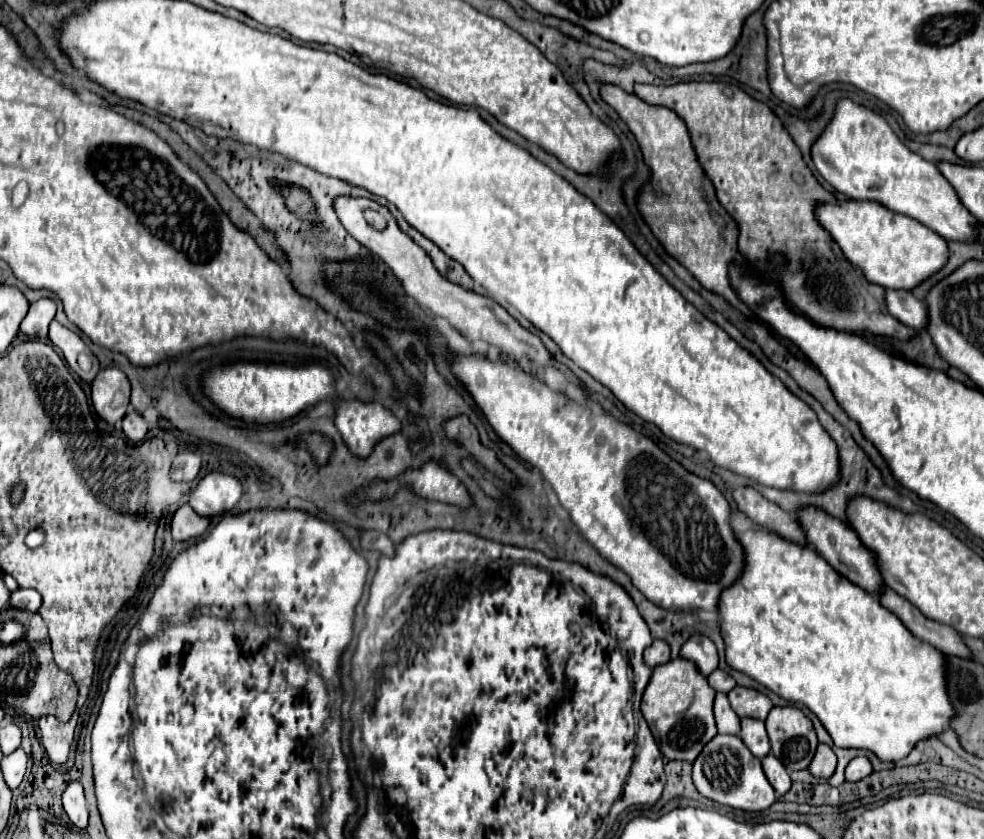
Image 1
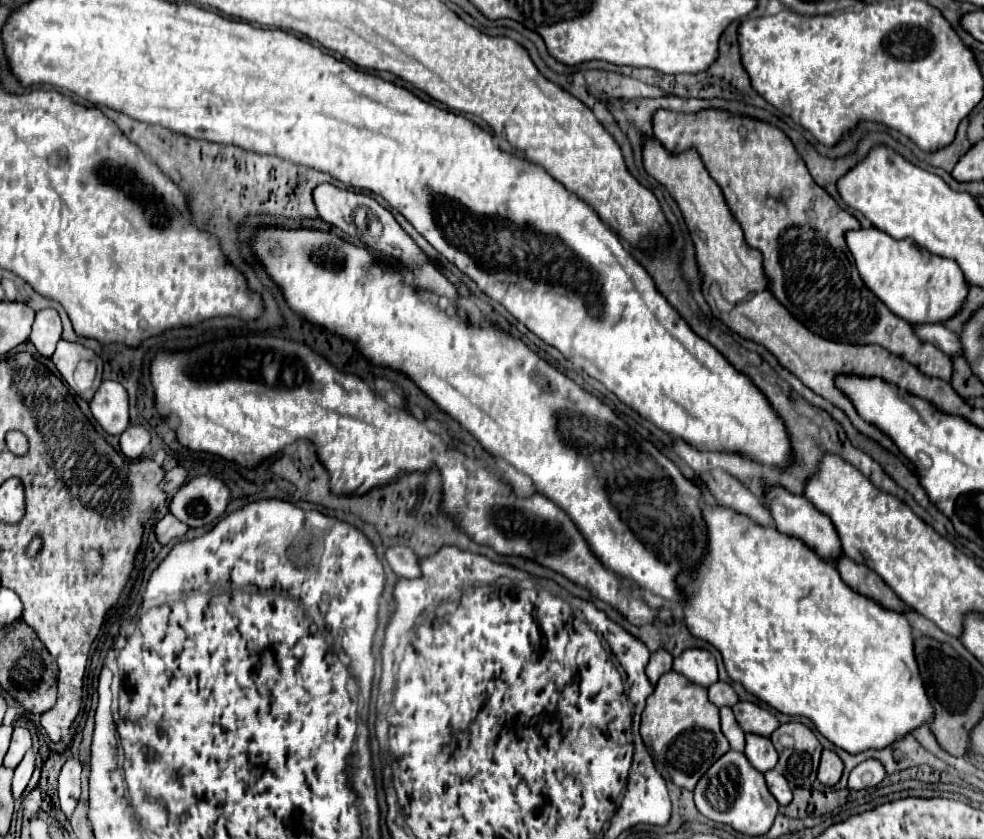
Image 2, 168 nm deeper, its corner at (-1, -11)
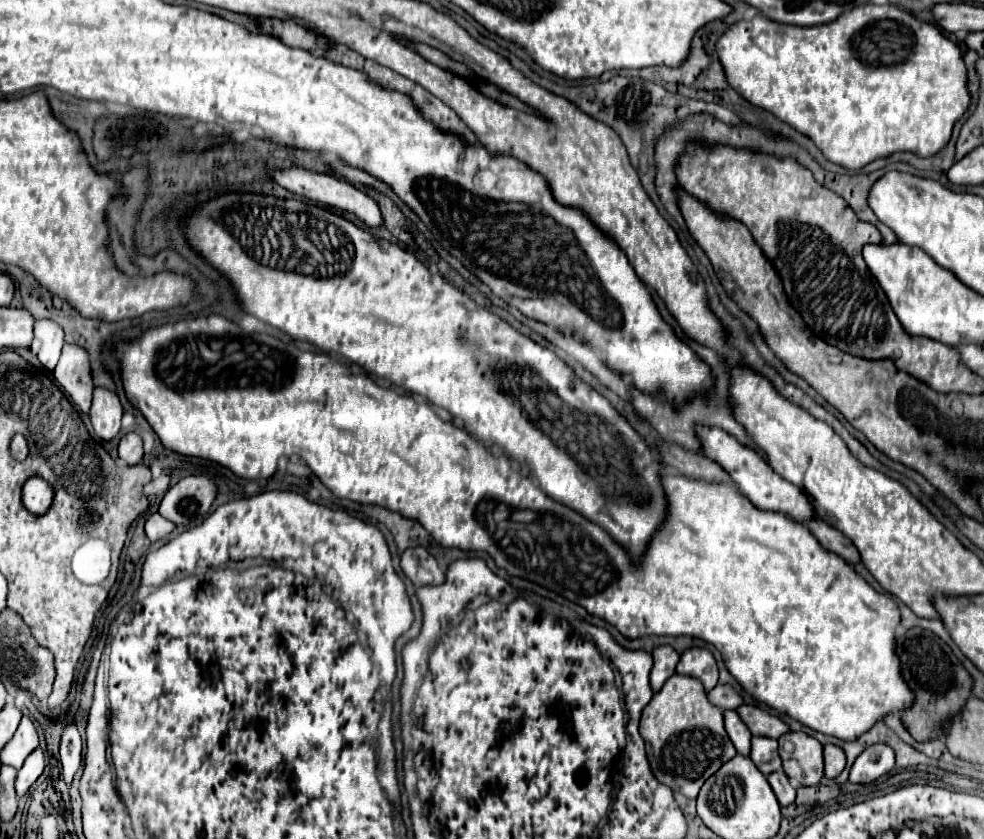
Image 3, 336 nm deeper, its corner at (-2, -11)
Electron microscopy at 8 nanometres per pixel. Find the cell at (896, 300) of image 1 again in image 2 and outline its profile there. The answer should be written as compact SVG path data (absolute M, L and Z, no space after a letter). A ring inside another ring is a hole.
M924 322L924 324L914 324L912 328L914 328L916 336L922 342L928 342L928 344L938 346L948 356L960 356L962 354L962 346L958 342L958 336L954 332L950 332L948 328L944 328L942 324Z

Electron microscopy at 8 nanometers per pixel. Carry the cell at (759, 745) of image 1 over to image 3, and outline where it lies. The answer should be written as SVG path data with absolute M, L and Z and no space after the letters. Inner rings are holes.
M763 736L751 738L751 756L749 758L765 776L781 770L781 758L779 758L777 748L779 748L779 744L773 738L763 738Z

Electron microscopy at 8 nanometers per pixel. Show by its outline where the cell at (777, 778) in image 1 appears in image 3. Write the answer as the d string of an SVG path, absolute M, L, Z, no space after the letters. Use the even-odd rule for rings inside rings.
M773 772L773 774L769 774L767 780L769 780L769 784L771 784L771 788L773 788L773 792L775 792L775 796L777 796L781 806L793 804L795 788L791 786L789 778L785 776L785 772Z

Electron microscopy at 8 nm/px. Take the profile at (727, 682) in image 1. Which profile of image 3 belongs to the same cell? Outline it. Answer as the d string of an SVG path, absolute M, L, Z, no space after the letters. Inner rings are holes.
M717 684L709 692L709 702L715 704L717 708L721 708L721 710L737 710L743 704L743 698L731 686Z

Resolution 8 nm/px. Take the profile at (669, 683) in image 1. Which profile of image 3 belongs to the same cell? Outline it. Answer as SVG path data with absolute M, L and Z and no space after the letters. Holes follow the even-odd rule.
M673 674L665 682L661 692L643 708L639 732L647 744L653 776L687 798L697 798L703 782L737 754L723 728L723 710L709 704L703 684L689 676Z

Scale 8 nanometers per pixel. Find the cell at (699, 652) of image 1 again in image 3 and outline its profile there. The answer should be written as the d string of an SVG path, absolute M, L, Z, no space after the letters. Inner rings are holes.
M707 648L685 650L677 664L677 674L685 674L685 676L693 676L701 680L707 692L717 684L717 678L719 678L717 662Z

